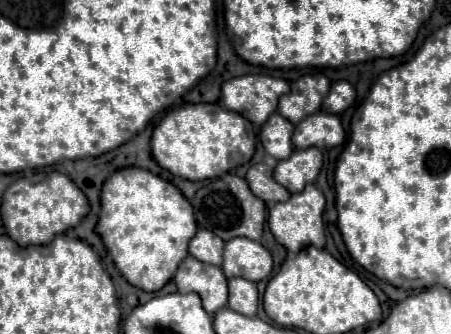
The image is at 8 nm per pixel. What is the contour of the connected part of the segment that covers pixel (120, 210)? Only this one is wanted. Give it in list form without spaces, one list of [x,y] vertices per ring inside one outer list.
[[[123,168],[111,174],[101,190],[101,212],[95,226],[95,232],[101,236],[109,256],[113,258],[119,272],[125,276],[125,280],[141,288],[145,292],[157,292],[161,290],[175,274],[179,262],[187,256],[187,246],[191,236],[197,232],[197,224],[193,218],[193,208],[185,200],[185,196],[175,188],[171,182],[151,174],[143,168]]]

